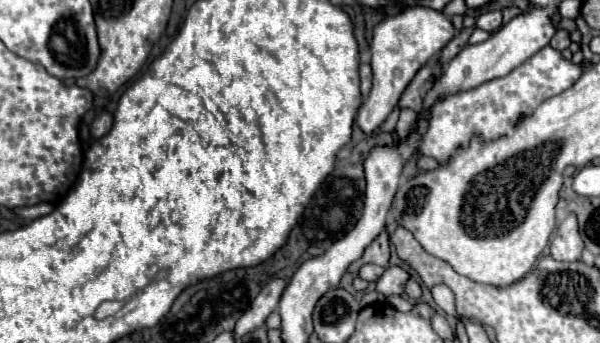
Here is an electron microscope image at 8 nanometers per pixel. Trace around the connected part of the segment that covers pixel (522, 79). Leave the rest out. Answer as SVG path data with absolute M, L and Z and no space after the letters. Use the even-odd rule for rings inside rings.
M547 45L541 51L537 51L533 57L529 57L521 67L511 71L509 75L487 81L485 85L479 85L477 89L449 95L437 105L433 105L431 123L423 137L421 153L435 157L441 165L445 165L457 147L469 145L471 141L469 135L481 133L481 131L501 131L517 117L533 113L533 109L541 101L569 89L581 77L581 73L583 73L581 65L573 65L571 61L565 61L559 51Z

